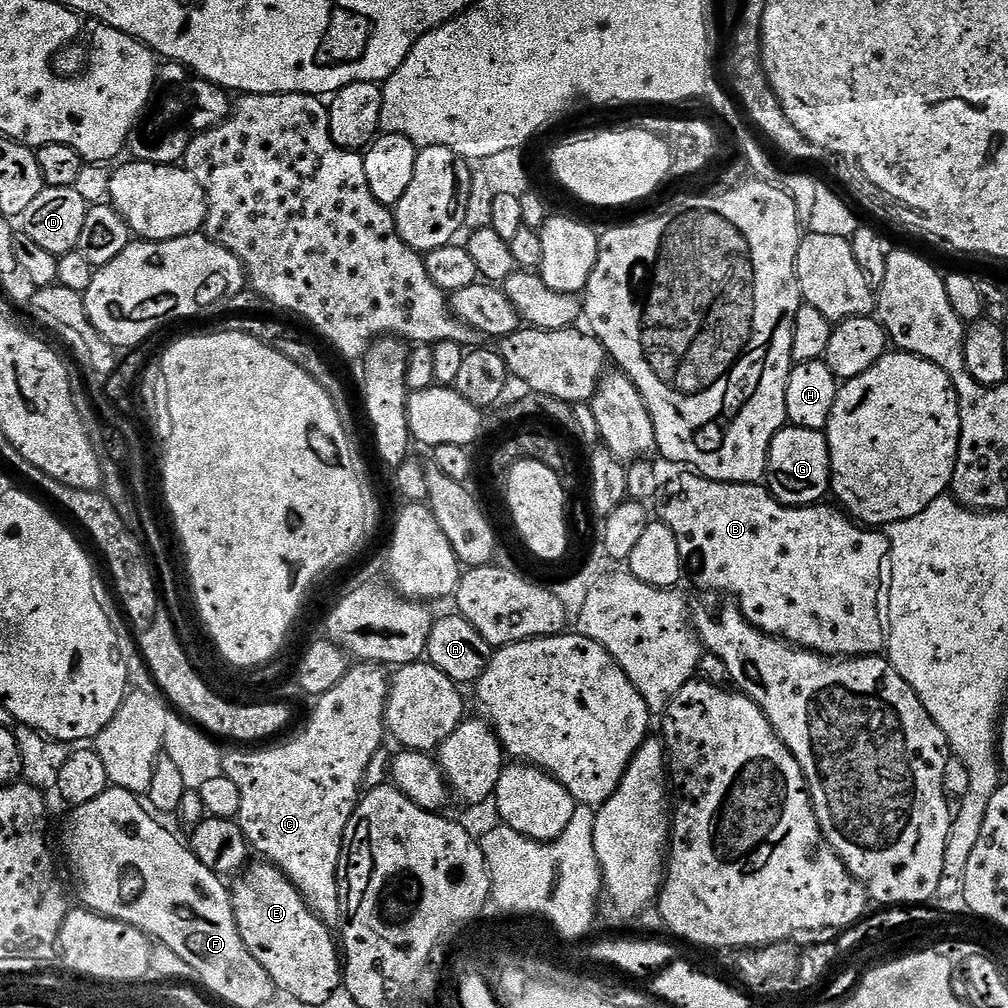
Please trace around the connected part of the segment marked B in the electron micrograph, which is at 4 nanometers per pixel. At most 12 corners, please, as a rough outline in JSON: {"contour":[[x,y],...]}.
{"contour":[[680,470],[681,556],[758,630],[886,648],[883,531]]}

